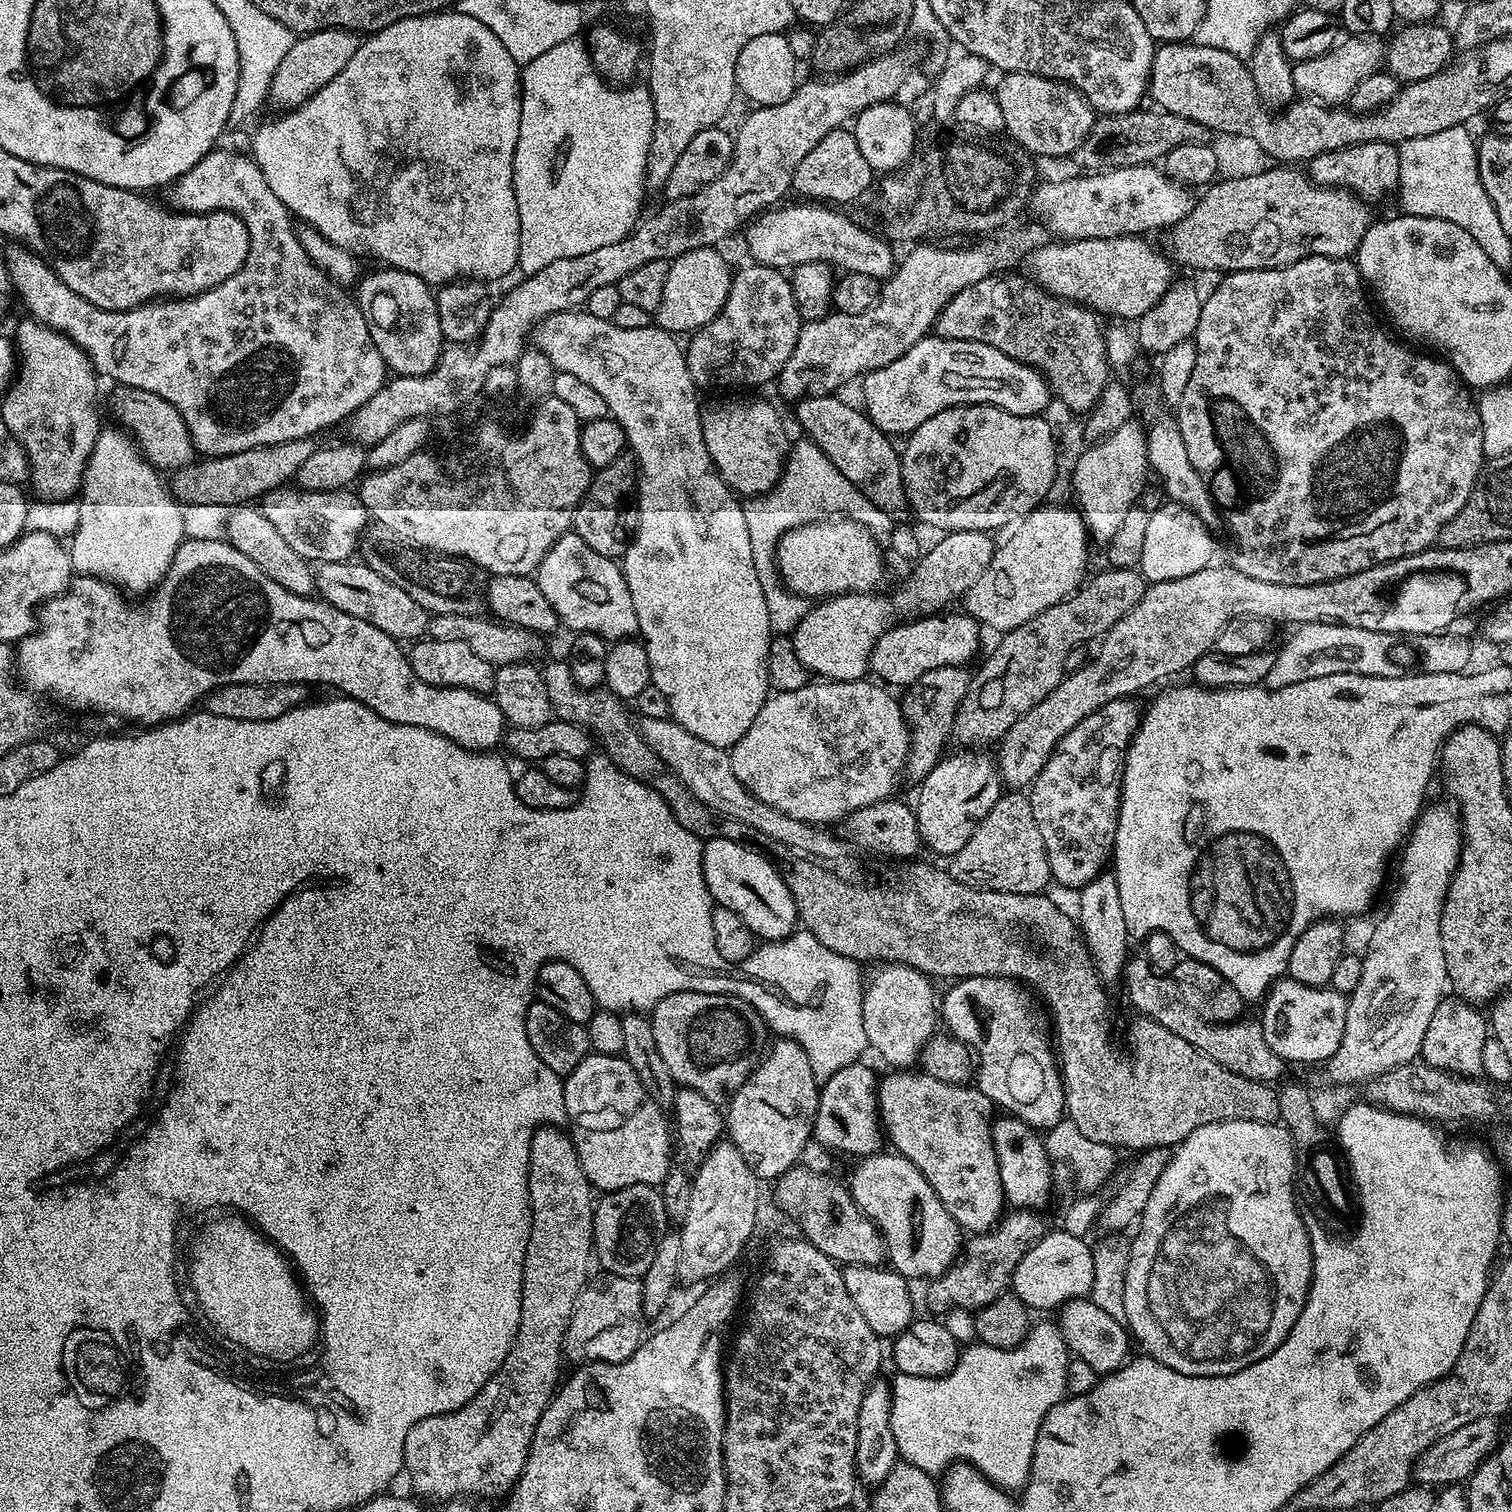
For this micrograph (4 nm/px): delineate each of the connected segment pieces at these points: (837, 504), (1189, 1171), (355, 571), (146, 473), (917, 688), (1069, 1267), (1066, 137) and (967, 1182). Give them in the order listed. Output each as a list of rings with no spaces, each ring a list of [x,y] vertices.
[[[807,438],[791,445],[787,460],[784,462],[784,471],[772,491],[765,495],[751,497],[744,504],[746,527],[750,529],[750,550],[754,550],[754,570],[762,582],[762,594],[766,598],[768,617],[773,633],[791,634],[795,632],[798,622],[810,607],[805,597],[797,596],[784,587],[780,572],[776,568],[776,547],[781,536],[803,524],[812,524],[815,520],[829,518],[847,518],[866,526],[873,538],[881,542],[888,542],[894,529],[893,517],[889,516],[874,502],[870,502],[822,454],[817,444]]]
[[[1215,1120],[1215,1121],[1214,1121],[1214,1122],[1210,1122],[1210,1123],[1209,1123],[1209,1124],[1207,1124],[1207,1125],[1206,1125],[1206,1126],[1198,1126],[1198,1130],[1194,1130],[1194,1131],[1193,1131],[1193,1132],[1191,1132],[1191,1133],[1190,1133],[1190,1135],[1189,1135],[1189,1136],[1188,1136],[1188,1137],[1187,1137],[1187,1138],[1185,1138],[1185,1139],[1184,1139],[1184,1140],[1183,1140],[1183,1141],[1182,1141],[1182,1143],[1181,1143],[1181,1144],[1177,1144],[1177,1145],[1175,1145],[1175,1148],[1174,1148],[1174,1151],[1173,1151],[1173,1152],[1172,1152],[1172,1153],[1171,1153],[1171,1156],[1170,1156],[1170,1159],[1169,1159],[1169,1162],[1168,1162],[1168,1165],[1167,1165],[1167,1166],[1166,1166],[1166,1170],[1162,1170],[1162,1174],[1161,1174],[1161,1175],[1160,1175],[1160,1177],[1159,1177],[1159,1178],[1158,1178],[1158,1182],[1157,1182],[1157,1183],[1156,1183],[1156,1185],[1155,1185],[1155,1186],[1154,1186],[1154,1190],[1153,1190],[1153,1191],[1152,1191],[1152,1193],[1151,1193],[1151,1194],[1150,1194],[1150,1202],[1146,1202],[1146,1210],[1145,1210],[1145,1211],[1144,1211],[1144,1213],[1143,1213],[1143,1214],[1142,1214],[1142,1215],[1140,1215],[1140,1218],[1139,1218],[1139,1221],[1138,1221],[1138,1227],[1137,1227],[1137,1228],[1136,1228],[1136,1229],[1135,1229],[1135,1231],[1136,1231],[1136,1230],[1137,1230],[1137,1232],[1136,1232],[1136,1237],[1134,1237],[1134,1238],[1133,1238],[1133,1237],[1131,1237],[1131,1240],[1130,1240],[1130,1250],[1129,1250],[1129,1266],[1128,1266],[1128,1269],[1127,1269],[1127,1270],[1126,1270],[1126,1276],[1125,1276],[1125,1308],[1126,1308],[1126,1318],[1127,1318],[1127,1320],[1128,1320],[1128,1321],[1127,1321],[1127,1323],[1126,1323],[1126,1327],[1127,1327],[1127,1329],[1128,1329],[1128,1331],[1129,1331],[1129,1333],[1131,1333],[1131,1335],[1132,1335],[1132,1336],[1133,1336],[1133,1337],[1134,1337],[1134,1340],[1135,1340],[1135,1343],[1136,1343],[1136,1340],[1137,1340],[1137,1342],[1138,1342],[1138,1343],[1140,1343],[1140,1344],[1141,1344],[1141,1346],[1142,1346],[1142,1347],[1144,1347],[1144,1348],[1141,1348],[1141,1349],[1143,1349],[1143,1351],[1144,1351],[1144,1352],[1145,1352],[1145,1353],[1147,1353],[1147,1355],[1149,1355],[1149,1356],[1151,1356],[1151,1357],[1152,1357],[1152,1359],[1154,1359],[1154,1360],[1157,1360],[1157,1361],[1158,1361],[1158,1362],[1162,1362],[1162,1363],[1163,1363],[1163,1364],[1165,1364],[1165,1365],[1166,1365],[1166,1366],[1170,1366],[1170,1370],[1178,1370],[1178,1371],[1179,1371],[1179,1372],[1181,1372],[1181,1373],[1182,1373],[1182,1374],[1190,1374],[1190,1375],[1191,1375],[1191,1376],[1225,1376],[1225,1375],[1226,1375],[1226,1374],[1234,1374],[1234,1373],[1235,1373],[1235,1372],[1237,1372],[1237,1371],[1238,1371],[1238,1370],[1242,1370],[1242,1369],[1243,1369],[1243,1368],[1245,1368],[1245,1367],[1246,1367],[1246,1366],[1250,1366],[1250,1365],[1251,1365],[1251,1364],[1253,1364],[1253,1363],[1254,1363],[1254,1362],[1258,1362],[1258,1361],[1259,1361],[1259,1360],[1261,1360],[1261,1359],[1262,1359],[1262,1358],[1266,1358],[1266,1357],[1267,1357],[1267,1356],[1268,1356],[1268,1355],[1269,1355],[1269,1354],[1271,1354],[1271,1352],[1273,1352],[1273,1351],[1274,1351],[1274,1350],[1278,1350],[1278,1346],[1282,1346],[1282,1342],[1283,1342],[1283,1341],[1284,1341],[1284,1340],[1285,1340],[1285,1338],[1286,1338],[1286,1337],[1287,1337],[1287,1336],[1288,1336],[1288,1335],[1289,1335],[1289,1334],[1290,1334],[1290,1330],[1291,1330],[1291,1329],[1292,1329],[1292,1327],[1293,1327],[1293,1326],[1294,1326],[1294,1322],[1298,1322],[1298,1314],[1302,1314],[1302,1310],[1303,1310],[1303,1309],[1304,1309],[1304,1303],[1305,1303],[1305,1302],[1306,1302],[1306,1301],[1308,1301],[1308,1288],[1309,1288],[1309,1287],[1310,1287],[1310,1285],[1312,1285],[1312,1247],[1311,1247],[1311,1246],[1310,1246],[1310,1238],[1309,1238],[1309,1237],[1308,1237],[1308,1224],[1307,1224],[1307,1223],[1306,1223],[1306,1220],[1303,1220],[1303,1218],[1302,1218],[1302,1217],[1300,1217],[1300,1212],[1299,1212],[1299,1210],[1298,1210],[1298,1209],[1296,1209],[1296,1196],[1295,1196],[1295,1194],[1294,1194],[1294,1193],[1292,1193],[1292,1182],[1293,1182],[1293,1186],[1294,1186],[1294,1181],[1295,1181],[1295,1180],[1296,1180],[1296,1179],[1297,1179],[1297,1176],[1298,1176],[1298,1165],[1297,1165],[1297,1166],[1296,1166],[1296,1159],[1298,1159],[1298,1153],[1297,1153],[1297,1151],[1296,1151],[1296,1150],[1295,1150],[1295,1149],[1294,1149],[1294,1147],[1293,1147],[1293,1145],[1292,1145],[1292,1136],[1291,1136],[1291,1134],[1290,1134],[1290,1133],[1289,1133],[1289,1132],[1288,1132],[1288,1129],[1286,1129],[1286,1128],[1285,1128],[1285,1127],[1284,1127],[1284,1125],[1283,1125],[1283,1124],[1282,1124],[1282,1123],[1280,1123],[1280,1122],[1277,1122],[1277,1123],[1275,1123],[1275,1124],[1263,1124],[1263,1123],[1262,1123],[1262,1122],[1254,1122],[1254,1121],[1253,1121],[1253,1120]]]
[[[341,562],[338,564],[320,564],[316,572],[316,592],[327,603],[334,605],[339,612],[362,618],[378,630],[386,630],[394,639],[401,642],[415,642],[425,635],[430,614],[406,590],[386,582],[382,574],[374,574],[363,562]]]
[[[108,426],[101,427],[100,437],[96,439],[96,445],[88,459],[88,465],[84,471],[84,483],[81,484],[78,493],[80,521],[76,527],[76,532],[70,538],[72,566],[79,575],[93,576],[99,580],[106,580],[109,584],[116,585],[117,588],[123,590],[125,593],[144,592],[143,594],[148,594],[159,588],[163,580],[168,577],[168,571],[174,562],[174,554],[180,549],[180,545],[183,544],[186,539],[184,535],[184,508],[180,501],[173,496],[169,481],[162,475],[161,469],[155,468],[153,464],[145,459],[139,445],[132,439],[131,435],[128,435],[125,431],[119,431],[120,432],[114,428],[108,428]]]
[[[958,665],[941,666],[936,670],[929,670],[913,682],[908,687],[903,689],[899,697],[900,709],[904,715],[904,720],[910,729],[910,739],[908,742],[908,762],[906,765],[906,776],[919,782],[926,778],[926,774],[930,774],[930,770],[934,770],[934,766],[945,755],[948,740],[950,744],[950,737],[952,736],[952,727],[954,726],[954,718],[958,714],[958,708],[962,702],[962,698],[966,698],[966,690],[970,686],[973,678],[971,671],[967,672],[967,667],[960,667]]]
[[[1063,1230],[1049,1231],[1032,1246],[1012,1271],[1011,1295],[1017,1296],[1030,1310],[1056,1310],[1068,1300],[1087,1297],[1095,1278],[1093,1245],[1088,1242],[1083,1236],[1075,1236]]]
[[[1005,72],[999,77],[1000,85],[994,88],[998,106],[1002,106],[1004,123],[1012,132],[1039,152],[1066,152],[1080,144],[1080,137],[1090,134],[1097,113],[1090,102],[1072,84],[1051,80],[1029,72]]]
[[[892,1070],[889,1071],[890,1074],[885,1080],[883,1077],[883,1079],[879,1081],[878,1095],[880,1098],[880,1123],[884,1129],[887,1143],[891,1145],[899,1155],[906,1157],[910,1162],[914,1162],[914,1166],[918,1166],[918,1170],[922,1170],[926,1182],[930,1182],[930,1186],[934,1186],[934,1194],[938,1194],[938,1198],[942,1198],[942,1206],[946,1206],[946,1210],[950,1210],[950,1218],[954,1218],[954,1222],[961,1228],[961,1230],[968,1234],[988,1232],[1006,1211],[1002,1178],[999,1177],[998,1158],[995,1156],[994,1146],[991,1142],[991,1128],[994,1121],[994,1105],[992,1100],[986,1098],[986,1094],[982,1094],[980,1089],[975,1086],[951,1084],[950,1082],[939,1080],[938,1078],[934,1078],[927,1074],[919,1074],[920,1076],[918,1076],[915,1072],[916,1071],[914,1070]]]

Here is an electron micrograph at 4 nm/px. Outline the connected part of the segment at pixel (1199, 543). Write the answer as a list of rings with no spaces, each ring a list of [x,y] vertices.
[[[1164,502],[1160,508],[1149,513],[1146,524],[1145,545],[1139,569],[1147,581],[1172,581],[1189,574],[1197,573],[1211,565],[1214,554],[1213,533],[1200,518],[1180,504]]]

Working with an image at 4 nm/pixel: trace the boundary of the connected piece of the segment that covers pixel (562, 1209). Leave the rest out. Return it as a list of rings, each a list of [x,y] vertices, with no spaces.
[[[541,1126],[537,1128],[534,1138],[532,1139],[532,1145],[530,1146],[530,1166],[528,1167],[528,1196],[532,1199],[532,1233],[528,1239],[528,1249],[526,1250],[526,1258],[524,1259],[524,1281],[522,1282],[522,1314],[520,1315],[520,1325],[518,1326],[518,1334],[514,1338],[512,1343],[512,1349],[510,1354],[506,1354],[506,1362],[502,1362],[502,1366],[498,1369],[495,1374],[490,1378],[490,1382],[486,1384],[466,1406],[462,1406],[458,1410],[453,1412],[443,1412],[437,1416],[431,1416],[430,1418],[422,1418],[422,1422],[418,1422],[414,1426],[410,1426],[410,1434],[406,1434],[406,1446],[404,1447],[404,1468],[406,1469],[406,1476],[412,1479],[412,1488],[411,1491],[415,1493],[417,1497],[423,1498],[425,1501],[436,1500],[435,1502],[443,1502],[445,1500],[454,1500],[457,1498],[473,1498],[472,1496],[500,1496],[503,1497],[505,1494],[512,1491],[516,1487],[520,1475],[522,1474],[526,1462],[528,1461],[528,1449],[532,1446],[532,1439],[534,1438],[534,1430],[536,1429],[536,1424],[542,1418],[542,1414],[547,1410],[548,1403],[552,1400],[554,1393],[557,1391],[558,1385],[561,1383],[562,1375],[560,1376],[560,1356],[562,1360],[562,1353],[564,1352],[564,1337],[568,1334],[568,1322],[572,1319],[572,1312],[576,1308],[576,1300],[580,1296],[580,1291],[584,1289],[584,1285],[588,1283],[590,1279],[590,1273],[588,1273],[588,1263],[593,1263],[594,1260],[594,1245],[592,1242],[592,1210],[594,1207],[594,1189],[591,1184],[589,1184],[586,1174],[582,1170],[580,1165],[580,1159],[576,1153],[576,1147],[572,1144],[571,1135],[563,1127],[560,1126]]]

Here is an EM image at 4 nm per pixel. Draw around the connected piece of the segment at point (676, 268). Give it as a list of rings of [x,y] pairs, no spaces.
[[[715,247],[690,250],[669,263],[662,301],[654,314],[657,327],[676,336],[682,336],[684,332],[691,334],[708,325],[721,312],[729,296],[733,273],[718,251]]]

